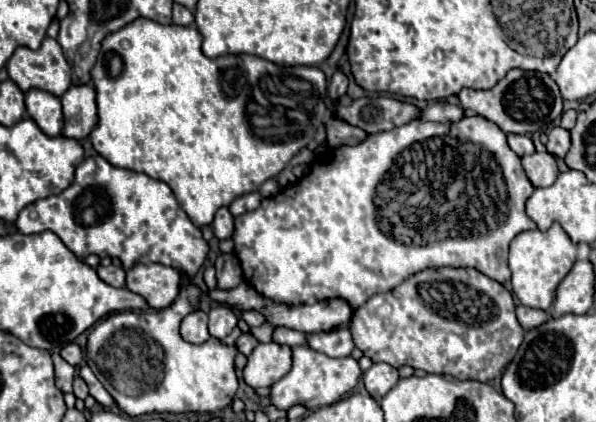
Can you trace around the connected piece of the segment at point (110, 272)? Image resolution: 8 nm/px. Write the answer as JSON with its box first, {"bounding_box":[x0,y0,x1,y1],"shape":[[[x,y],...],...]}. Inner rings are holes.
{"bounding_box":[95,264,125,288],"shape":[[[99,264],[99,266],[95,266],[95,272],[109,286],[115,286],[115,288],[123,288],[125,286],[125,270],[119,268],[119,266],[113,266],[113,264],[101,266]]]}

